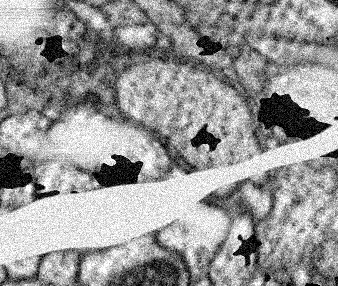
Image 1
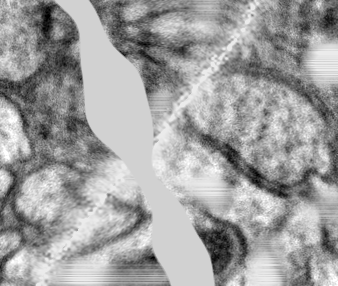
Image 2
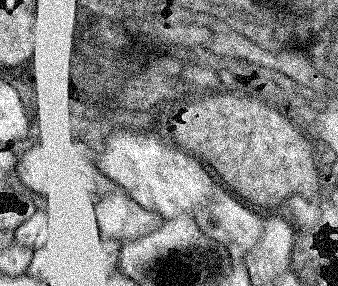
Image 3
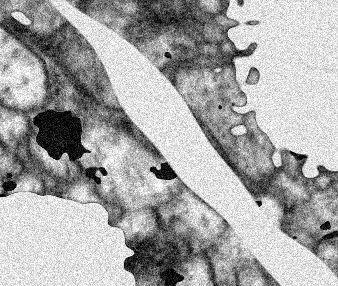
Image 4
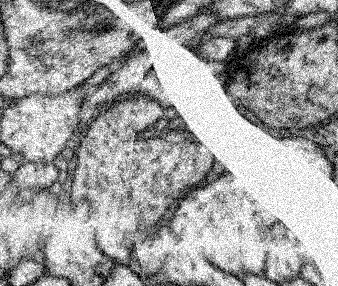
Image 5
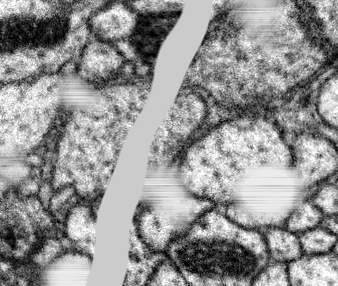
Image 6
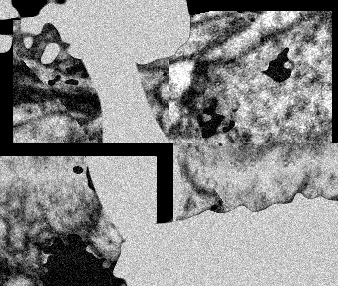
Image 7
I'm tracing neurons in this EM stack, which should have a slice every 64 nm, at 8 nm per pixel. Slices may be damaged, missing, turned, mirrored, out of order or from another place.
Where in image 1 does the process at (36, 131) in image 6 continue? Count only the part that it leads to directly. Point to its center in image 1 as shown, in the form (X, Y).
(313, 103)

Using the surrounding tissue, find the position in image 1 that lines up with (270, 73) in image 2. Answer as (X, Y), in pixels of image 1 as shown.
(192, 60)

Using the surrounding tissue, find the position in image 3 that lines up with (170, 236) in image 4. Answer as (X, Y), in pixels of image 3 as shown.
(211, 238)

